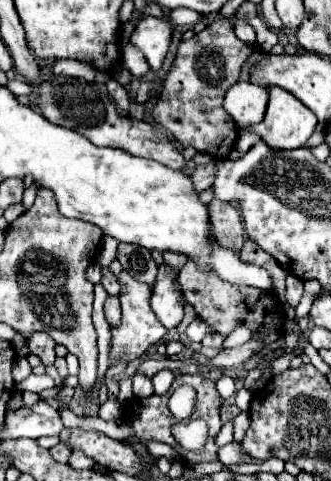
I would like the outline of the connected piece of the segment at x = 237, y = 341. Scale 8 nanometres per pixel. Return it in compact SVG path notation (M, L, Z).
M237 328L237 330L233 330L233 332L225 338L223 346L225 346L225 348L233 348L233 346L241 346L241 344L245 344L247 340L249 340L249 330L245 330L245 328Z

